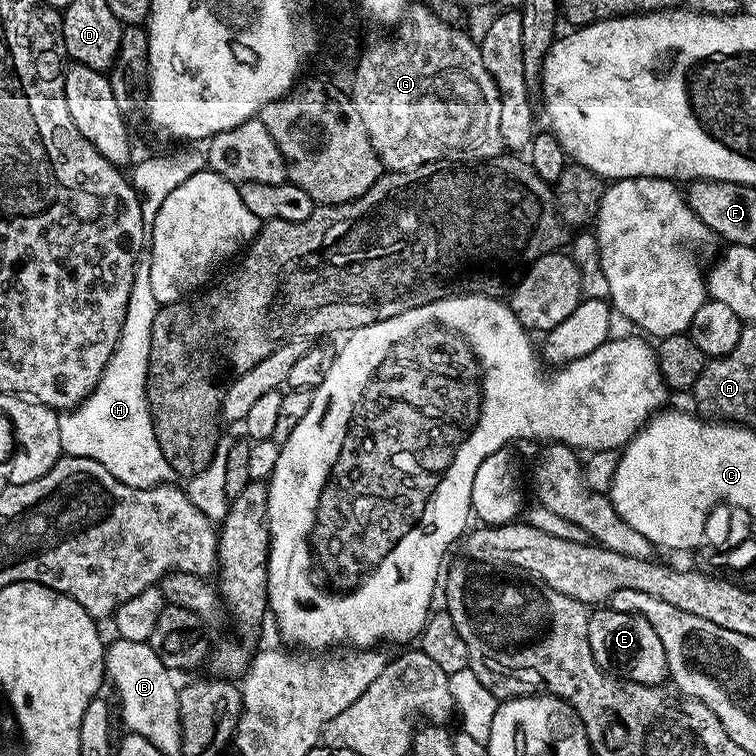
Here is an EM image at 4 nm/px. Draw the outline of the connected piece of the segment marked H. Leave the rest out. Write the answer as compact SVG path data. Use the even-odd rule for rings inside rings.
M146 262L137 263L118 346L110 362L104 367L98 386L81 404L67 409L58 422L58 434L62 434L63 455L90 458L106 466L106 470L110 470L110 474L114 474L118 482L135 488L153 488L156 484L170 484L177 479L170 462L166 462L166 454L162 454L162 446L158 446L152 411L148 409L148 355L152 345L154 318L158 314L160 305L154 298L154 290L150 290L150 266Z

